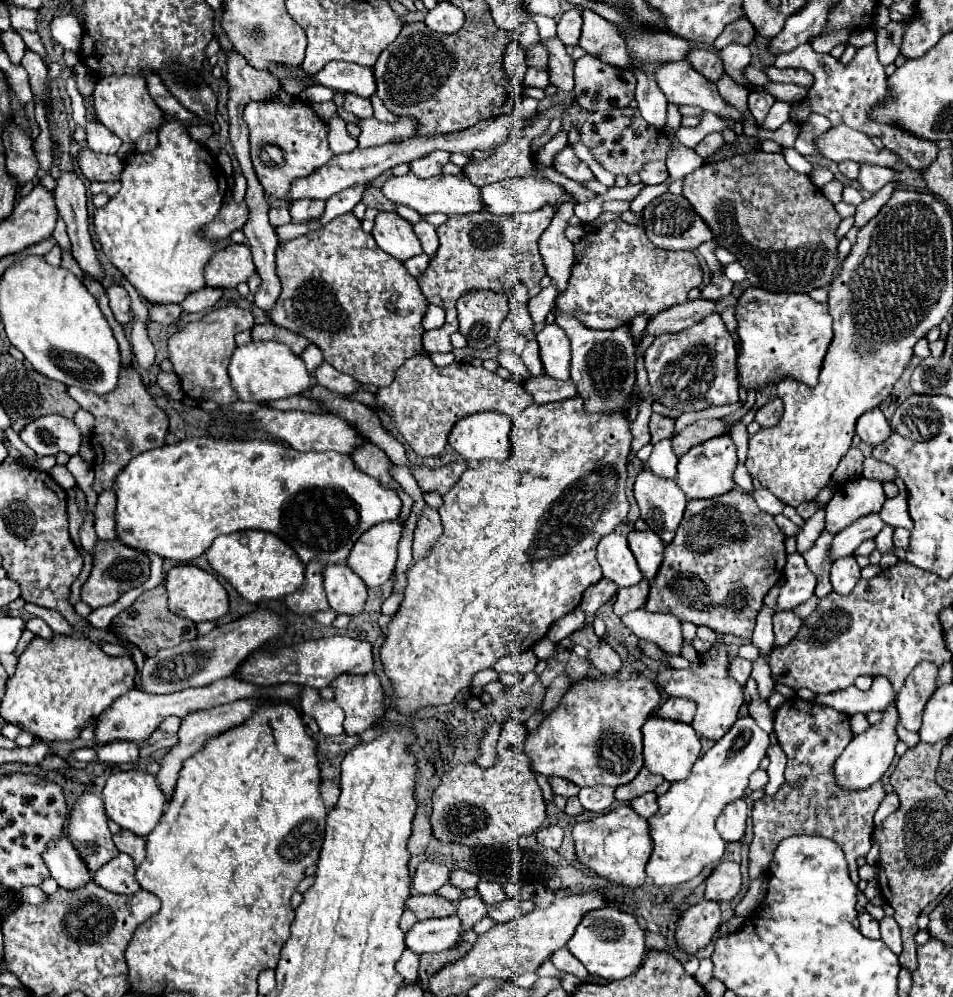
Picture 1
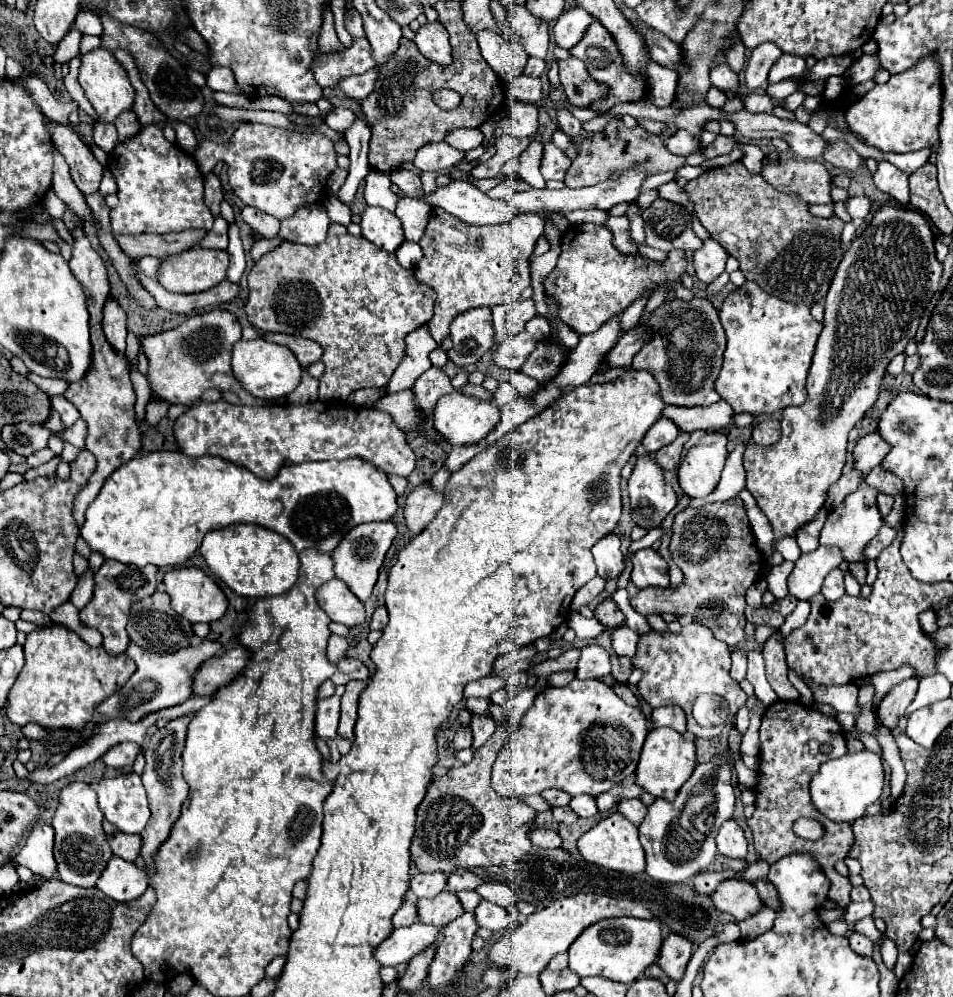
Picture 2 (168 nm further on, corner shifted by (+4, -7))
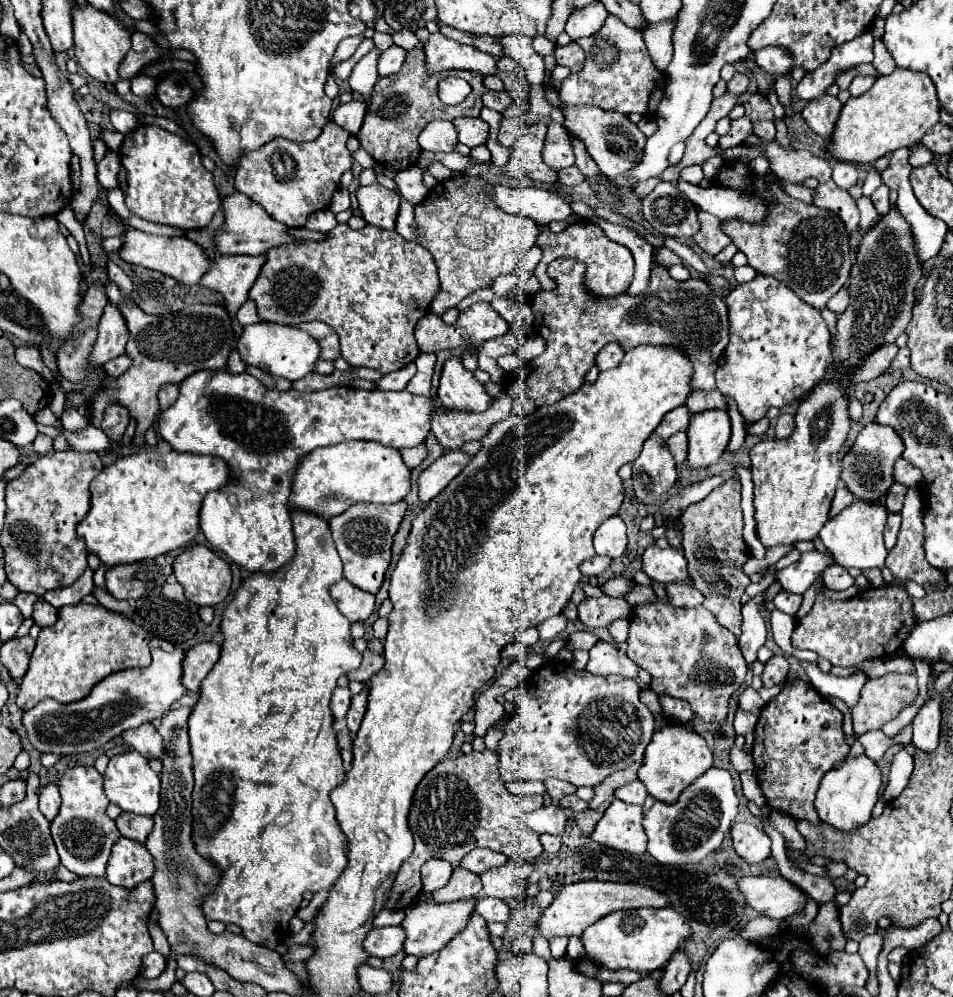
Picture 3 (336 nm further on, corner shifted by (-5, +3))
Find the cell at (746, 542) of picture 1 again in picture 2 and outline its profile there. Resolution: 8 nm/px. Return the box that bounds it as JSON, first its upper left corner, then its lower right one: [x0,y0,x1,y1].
[631,497,767,649]

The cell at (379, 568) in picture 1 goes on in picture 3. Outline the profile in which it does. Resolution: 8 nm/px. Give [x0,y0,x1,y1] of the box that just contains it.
[328,501,406,593]

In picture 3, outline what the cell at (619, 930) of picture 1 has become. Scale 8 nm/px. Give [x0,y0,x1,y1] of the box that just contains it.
[582,907,692,973]

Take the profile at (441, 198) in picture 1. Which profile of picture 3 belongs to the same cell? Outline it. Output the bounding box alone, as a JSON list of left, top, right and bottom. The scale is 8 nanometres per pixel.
[492,185,572,225]

